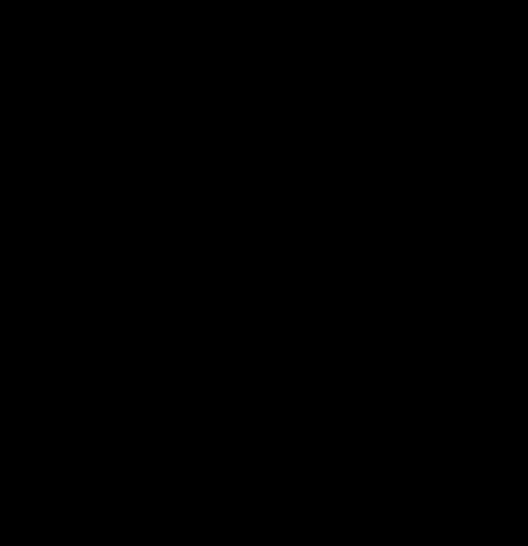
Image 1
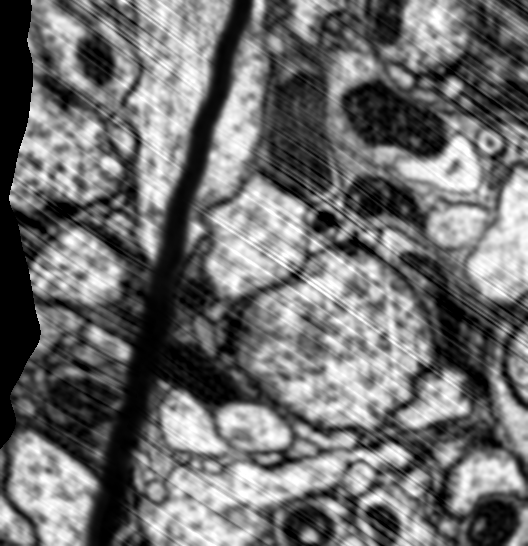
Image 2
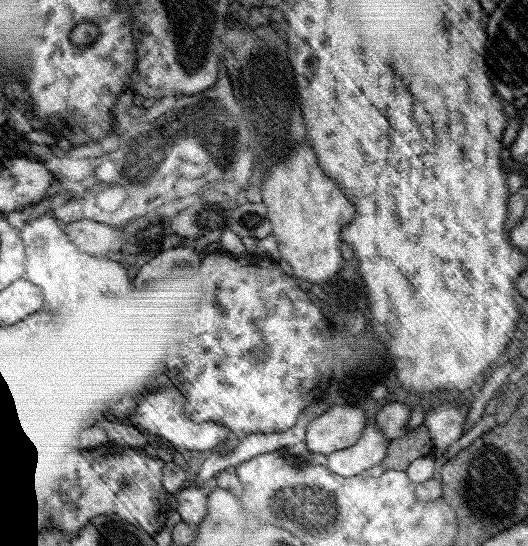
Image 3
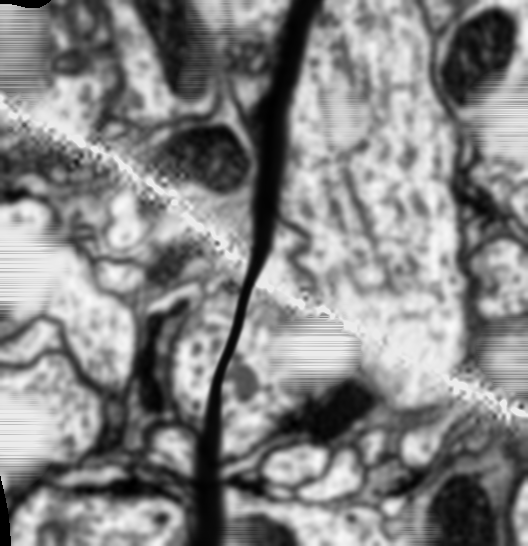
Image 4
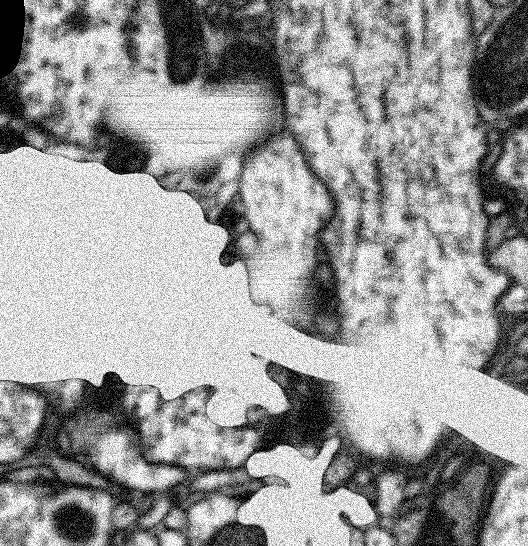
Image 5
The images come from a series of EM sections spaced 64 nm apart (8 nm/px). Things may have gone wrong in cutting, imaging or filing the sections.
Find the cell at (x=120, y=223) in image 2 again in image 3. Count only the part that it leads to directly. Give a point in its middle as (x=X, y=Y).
(x=516, y=203)

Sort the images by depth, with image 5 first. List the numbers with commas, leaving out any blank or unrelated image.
5, 3, 4, 2

